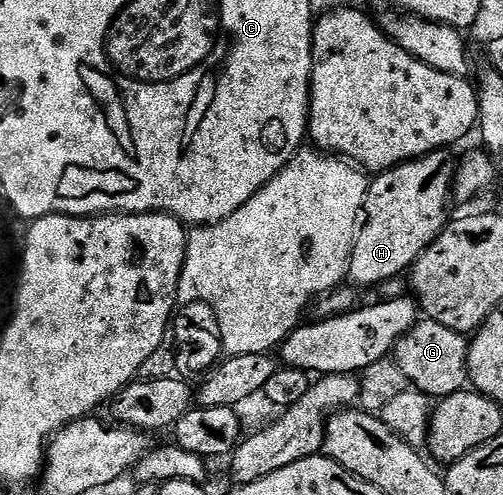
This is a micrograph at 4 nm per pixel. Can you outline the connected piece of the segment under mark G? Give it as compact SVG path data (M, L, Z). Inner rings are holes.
M422 318L407 336L398 340L392 356L413 387L431 398L441 398L467 387L469 353L470 340L463 333L448 330L448 326L440 326L440 322L435 320Z

